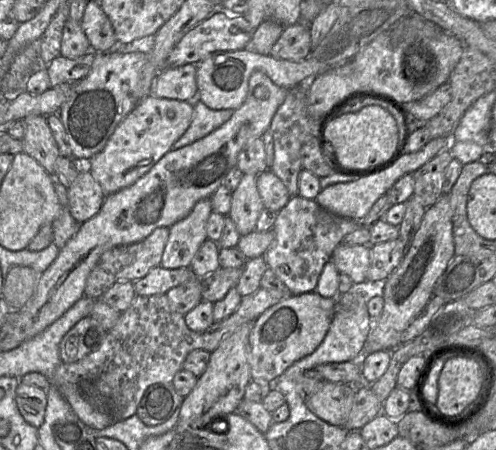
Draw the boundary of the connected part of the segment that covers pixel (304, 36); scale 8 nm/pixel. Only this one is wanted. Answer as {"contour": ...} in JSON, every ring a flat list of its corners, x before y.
{"contour":[[297,22,286,26,269,55,276,59,301,61,311,55,309,24]]}

